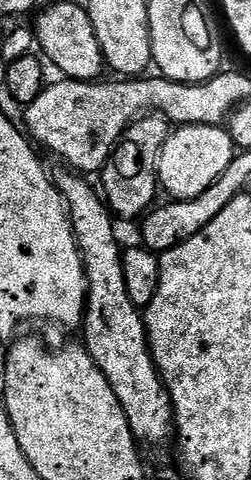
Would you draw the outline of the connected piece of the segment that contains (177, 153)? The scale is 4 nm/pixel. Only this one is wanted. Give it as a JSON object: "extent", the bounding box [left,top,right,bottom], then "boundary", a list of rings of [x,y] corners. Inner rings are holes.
{"extent":[157,125,235,202],"boundary":[[[224,125],[219,126],[178,126],[170,133],[167,144],[163,144],[163,152],[159,156],[159,168],[157,169],[157,180],[162,191],[169,193],[168,197],[173,200],[186,202],[211,188],[223,172],[231,164],[235,156],[235,147],[228,129]]]}

